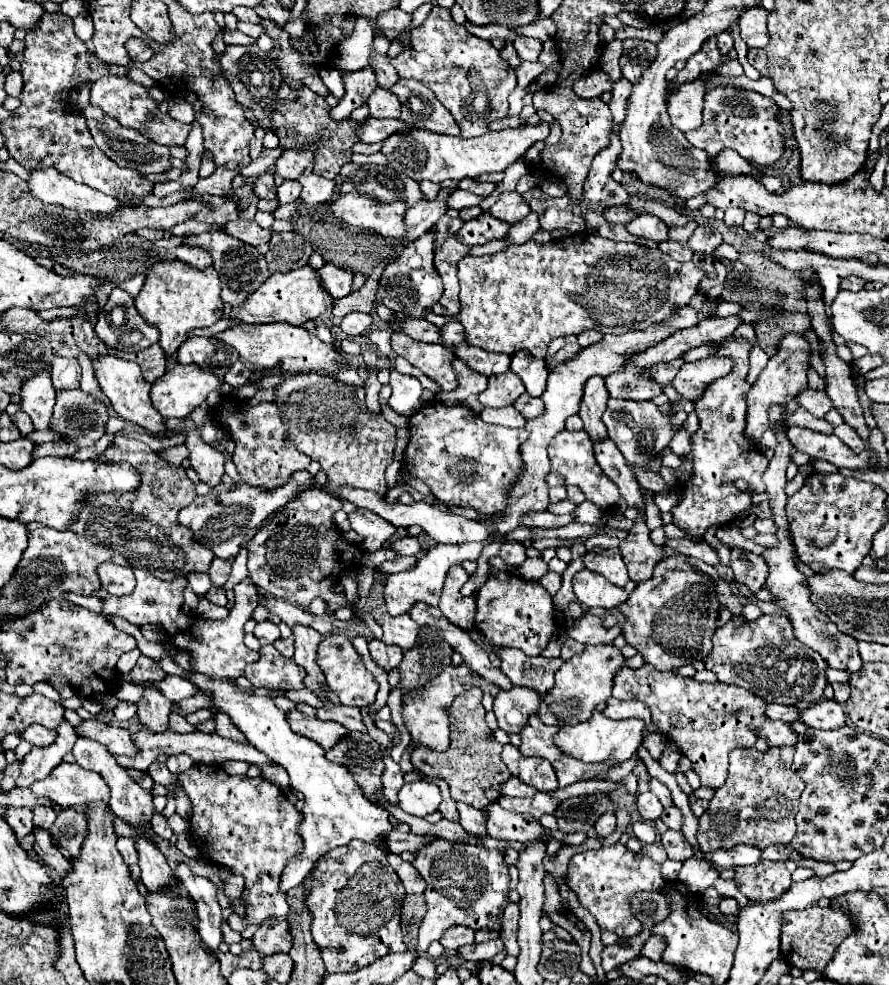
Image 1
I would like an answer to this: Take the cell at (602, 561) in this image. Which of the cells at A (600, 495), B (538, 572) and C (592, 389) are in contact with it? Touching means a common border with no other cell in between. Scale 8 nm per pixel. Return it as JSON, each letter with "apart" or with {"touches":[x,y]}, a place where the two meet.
{"A":"apart","B":"apart","C":"apart"}

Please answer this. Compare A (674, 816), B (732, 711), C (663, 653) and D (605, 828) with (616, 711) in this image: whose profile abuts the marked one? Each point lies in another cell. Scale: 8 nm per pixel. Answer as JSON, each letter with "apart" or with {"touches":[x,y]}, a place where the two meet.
{"A":"apart","B":{"touches":[637,699]},"C":"apart","D":"apart"}

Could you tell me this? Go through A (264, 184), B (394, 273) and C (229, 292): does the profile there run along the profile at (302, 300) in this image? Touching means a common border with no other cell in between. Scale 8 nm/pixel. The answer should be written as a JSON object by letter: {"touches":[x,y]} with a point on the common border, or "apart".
{"A":"apart","B":"apart","C":{"touches":[251,292]}}

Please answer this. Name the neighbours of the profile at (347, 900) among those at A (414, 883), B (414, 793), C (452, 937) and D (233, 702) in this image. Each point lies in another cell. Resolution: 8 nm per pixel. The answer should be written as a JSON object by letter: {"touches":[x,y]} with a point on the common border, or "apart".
{"A":{"touches":[397,873]},"B":"apart","C":"apart","D":{"touches":[338,847]}}

